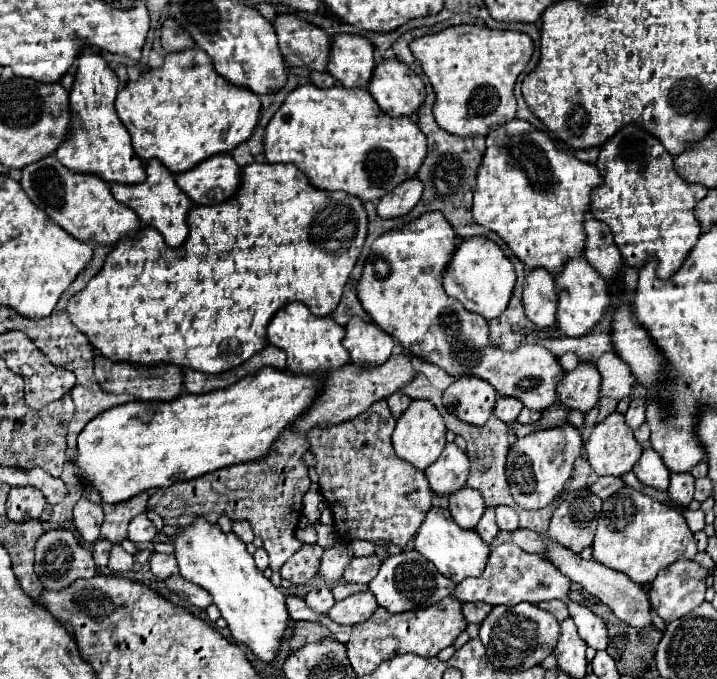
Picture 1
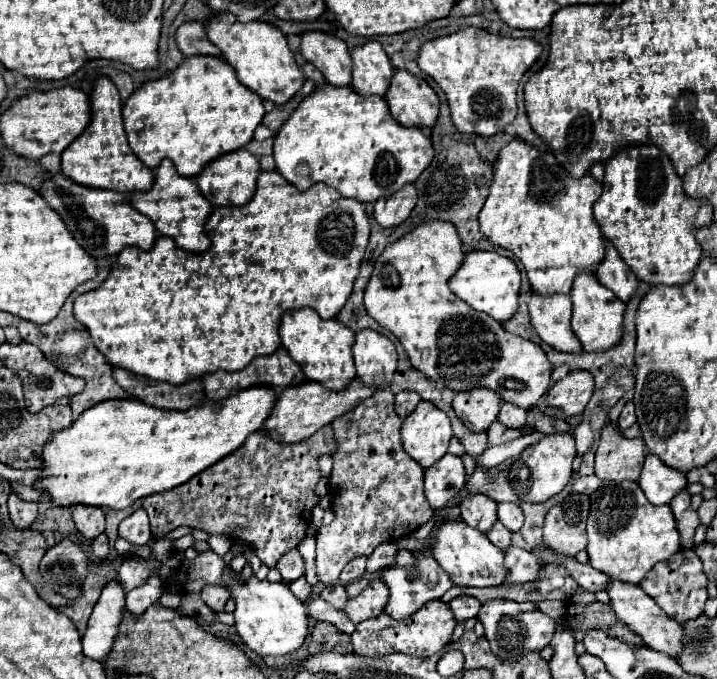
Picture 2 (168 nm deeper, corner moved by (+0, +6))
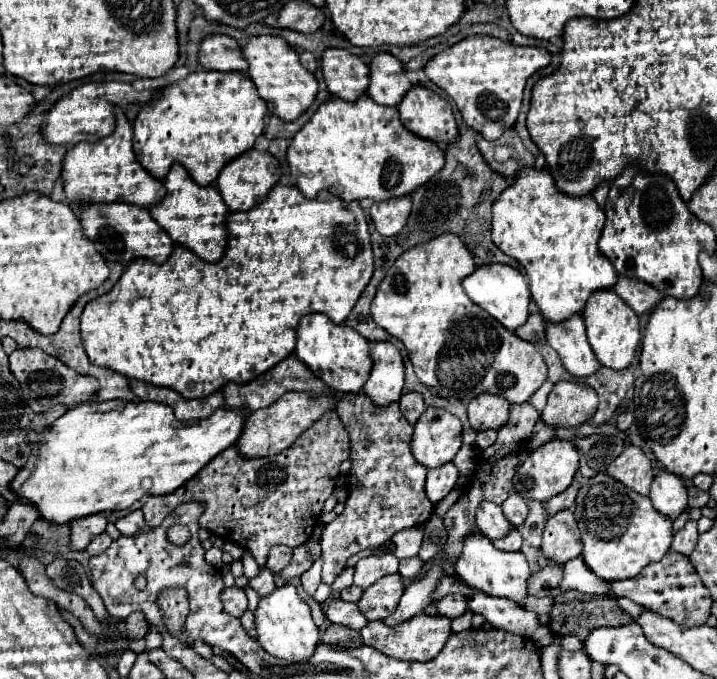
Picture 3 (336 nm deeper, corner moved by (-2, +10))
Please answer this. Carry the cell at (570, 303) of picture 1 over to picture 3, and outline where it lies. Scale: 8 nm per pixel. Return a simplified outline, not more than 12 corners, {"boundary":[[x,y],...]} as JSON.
{"boundary":[[611,289],[591,293],[581,315],[599,363],[631,365],[635,311]]}

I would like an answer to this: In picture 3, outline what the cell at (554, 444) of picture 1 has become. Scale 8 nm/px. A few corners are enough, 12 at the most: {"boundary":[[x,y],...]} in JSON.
{"boundary":[[553,439],[513,475],[525,499],[549,501],[571,485],[579,453]]}

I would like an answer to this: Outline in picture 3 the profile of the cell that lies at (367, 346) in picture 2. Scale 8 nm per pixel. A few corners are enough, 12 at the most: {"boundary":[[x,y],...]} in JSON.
{"boundary":[[371,341],[363,385],[375,405],[399,401],[405,377],[399,349]]}

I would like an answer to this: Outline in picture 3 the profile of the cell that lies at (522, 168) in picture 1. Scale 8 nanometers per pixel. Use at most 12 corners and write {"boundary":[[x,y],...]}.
{"boundary":[[521,167],[495,199],[493,243],[547,321],[581,313],[615,267],[591,193]]}

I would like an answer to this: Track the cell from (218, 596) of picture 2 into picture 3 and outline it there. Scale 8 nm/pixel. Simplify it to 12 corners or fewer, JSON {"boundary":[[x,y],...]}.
{"boundary":[[241,587],[221,591],[223,609],[239,617],[247,609],[247,597]]}

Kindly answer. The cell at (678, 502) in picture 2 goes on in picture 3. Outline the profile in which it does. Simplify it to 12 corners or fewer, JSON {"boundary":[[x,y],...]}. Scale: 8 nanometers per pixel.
{"boundary":[[697,521],[675,533],[673,551],[691,555],[697,541]]}

